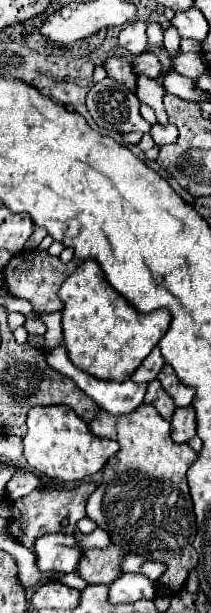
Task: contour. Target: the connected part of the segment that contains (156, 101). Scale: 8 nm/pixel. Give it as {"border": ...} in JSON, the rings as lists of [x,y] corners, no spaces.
{"border":[[[139,76],[139,80],[137,80],[137,92],[135,94],[137,94],[137,98],[141,102],[149,104],[155,110],[157,124],[167,124],[169,122],[167,120],[167,112],[163,108],[163,94],[165,94],[165,90],[155,80],[151,80],[147,76]]]}

